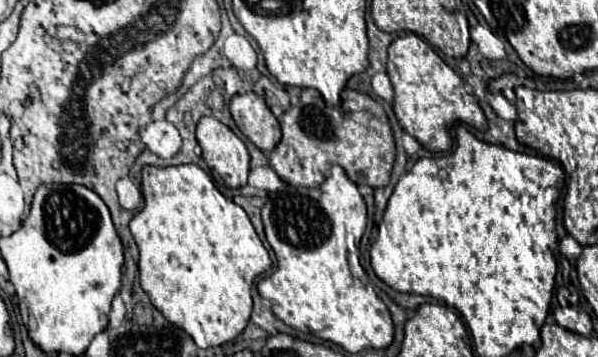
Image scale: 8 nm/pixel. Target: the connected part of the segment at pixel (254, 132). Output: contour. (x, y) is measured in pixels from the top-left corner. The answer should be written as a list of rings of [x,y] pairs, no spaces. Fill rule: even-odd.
[[[254,92],[236,94],[230,100],[230,112],[240,132],[264,154],[270,154],[282,138],[276,116],[266,106],[264,98]]]

